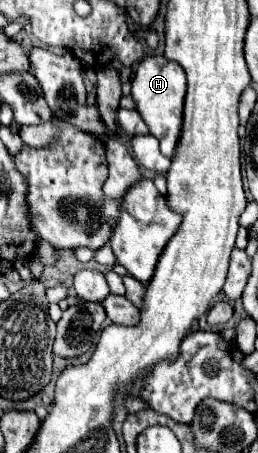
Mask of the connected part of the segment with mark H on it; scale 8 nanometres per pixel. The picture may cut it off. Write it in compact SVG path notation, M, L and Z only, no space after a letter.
M146 56L138 64L138 68L132 76L132 98L136 102L136 110L140 112L142 120L150 128L150 134L160 140L162 154L168 158L172 158L176 142L180 138L184 96L186 96L186 76L184 76L184 70L180 68L180 64L176 64L172 60L164 60L162 56Z

